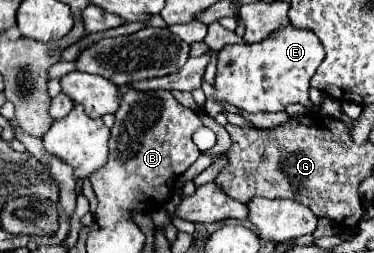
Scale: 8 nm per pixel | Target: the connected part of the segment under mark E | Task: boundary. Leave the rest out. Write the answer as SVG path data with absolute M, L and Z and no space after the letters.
M288 24L276 30L272 36L258 44L228 44L218 54L218 74L214 78L214 100L206 100L206 112L216 118L218 114L228 114L226 104L236 106L246 112L282 112L290 104L304 104L310 106L308 90L310 78L314 76L316 68L324 60L322 42L312 34L312 30L298 30L296 26Z

